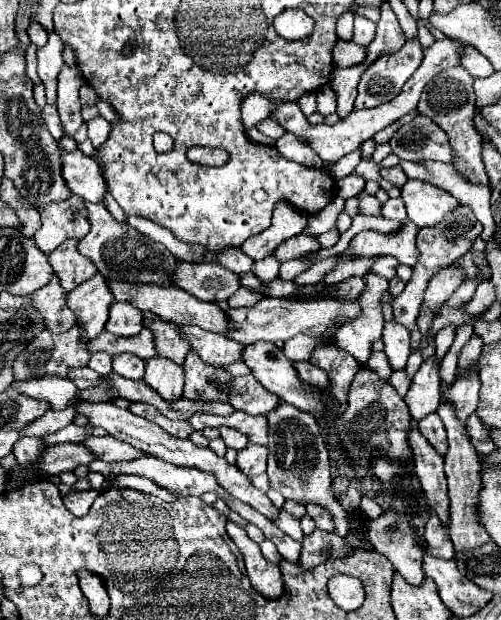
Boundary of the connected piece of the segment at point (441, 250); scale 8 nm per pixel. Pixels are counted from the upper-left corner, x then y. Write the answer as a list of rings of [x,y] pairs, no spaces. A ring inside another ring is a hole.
[[[458,206],[458,216],[460,218],[454,218],[454,214],[448,214],[448,218],[444,218],[444,222],[440,222],[440,226],[432,226],[432,228],[422,228],[416,236],[416,246],[418,246],[418,262],[416,266],[412,268],[412,278],[410,282],[406,282],[406,296],[398,296],[396,302],[392,302],[392,316],[394,316],[394,322],[396,324],[402,324],[406,326],[410,332],[412,332],[412,350],[420,344],[422,340],[422,334],[416,326],[416,318],[418,318],[418,312],[420,312],[420,304],[422,304],[422,296],[424,296],[424,290],[432,278],[432,274],[436,274],[436,270],[442,270],[444,266],[450,266],[454,260],[458,260],[460,256],[464,256],[478,232],[480,232],[480,222],[476,222],[476,218],[472,216],[472,210],[468,208],[462,208]]]

